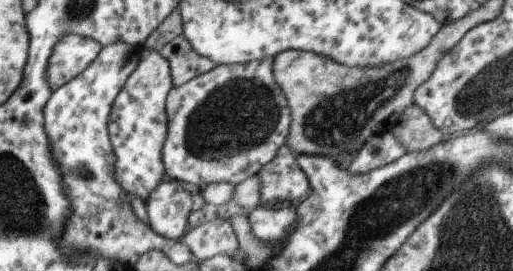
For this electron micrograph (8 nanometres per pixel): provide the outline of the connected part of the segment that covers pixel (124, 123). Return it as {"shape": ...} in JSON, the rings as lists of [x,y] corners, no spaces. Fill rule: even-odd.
{"shape":[[[141,47],[141,61],[133,72],[133,79],[125,82],[125,91],[121,91],[121,99],[117,99],[117,107],[113,108],[113,123],[108,123],[108,131],[113,131],[113,147],[117,147],[116,180],[129,192],[131,197],[140,197],[143,201],[160,185],[166,175],[162,160],[162,147],[168,130],[166,99],[169,90],[175,85],[172,82],[171,62],[160,52]]]}

